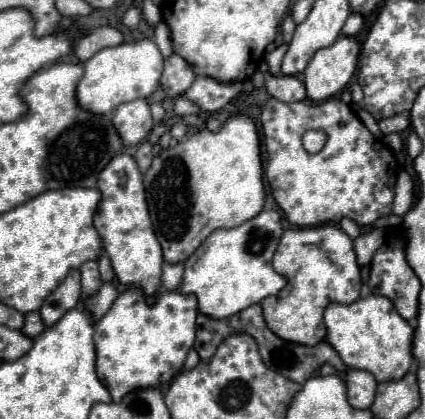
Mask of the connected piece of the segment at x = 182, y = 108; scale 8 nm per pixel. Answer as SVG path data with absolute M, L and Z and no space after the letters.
M178 96L178 98L174 100L174 112L176 112L178 116L190 116L190 114L200 114L200 108L198 108L192 100L188 100L188 98L184 98L184 96Z

